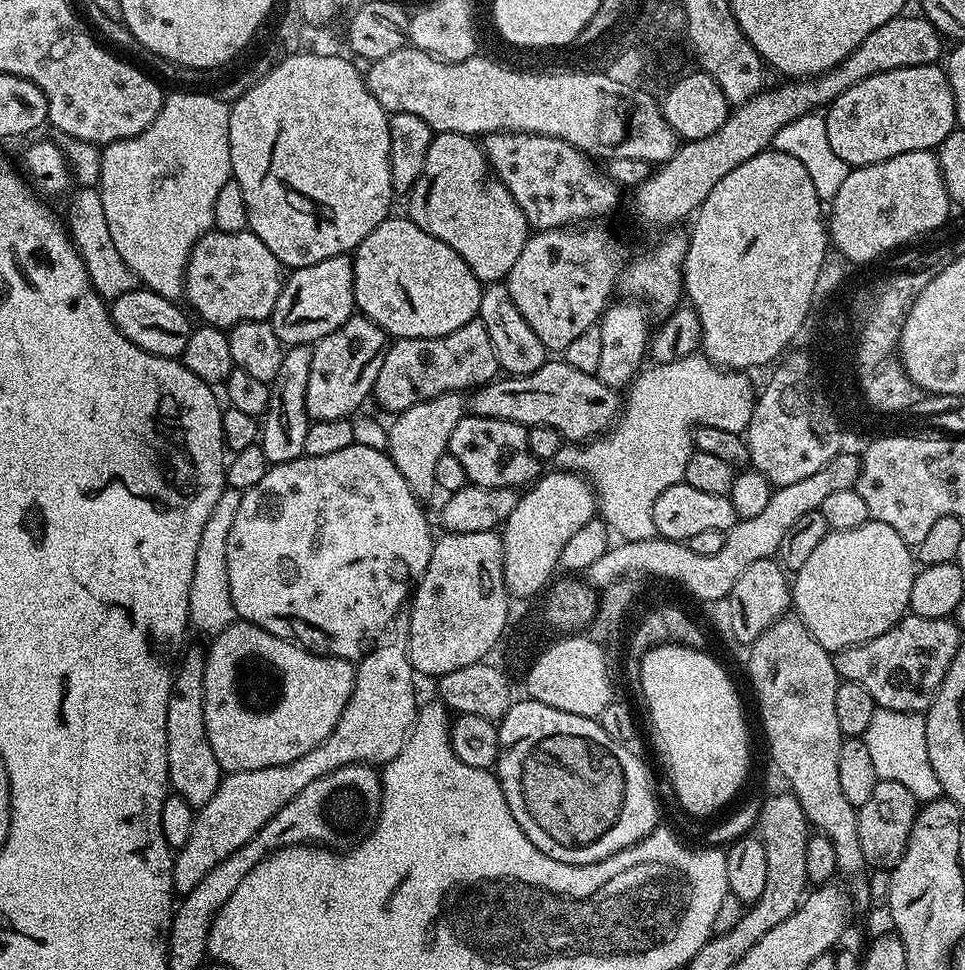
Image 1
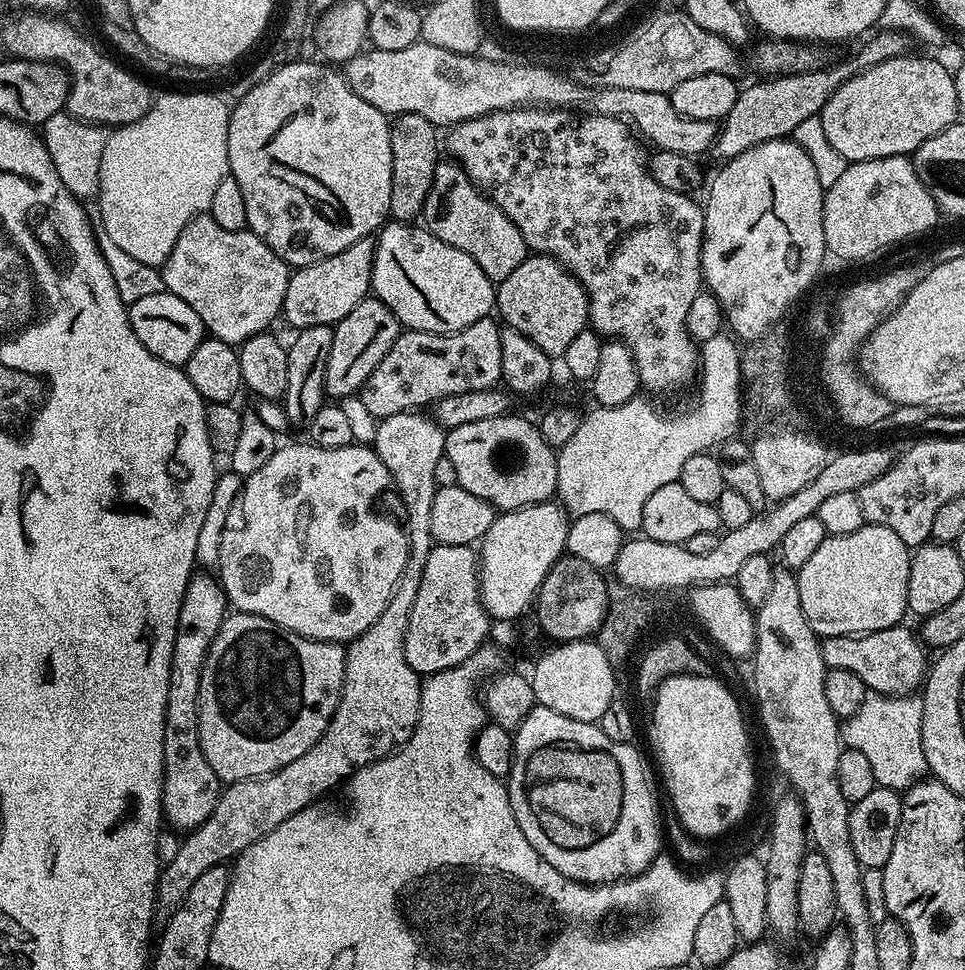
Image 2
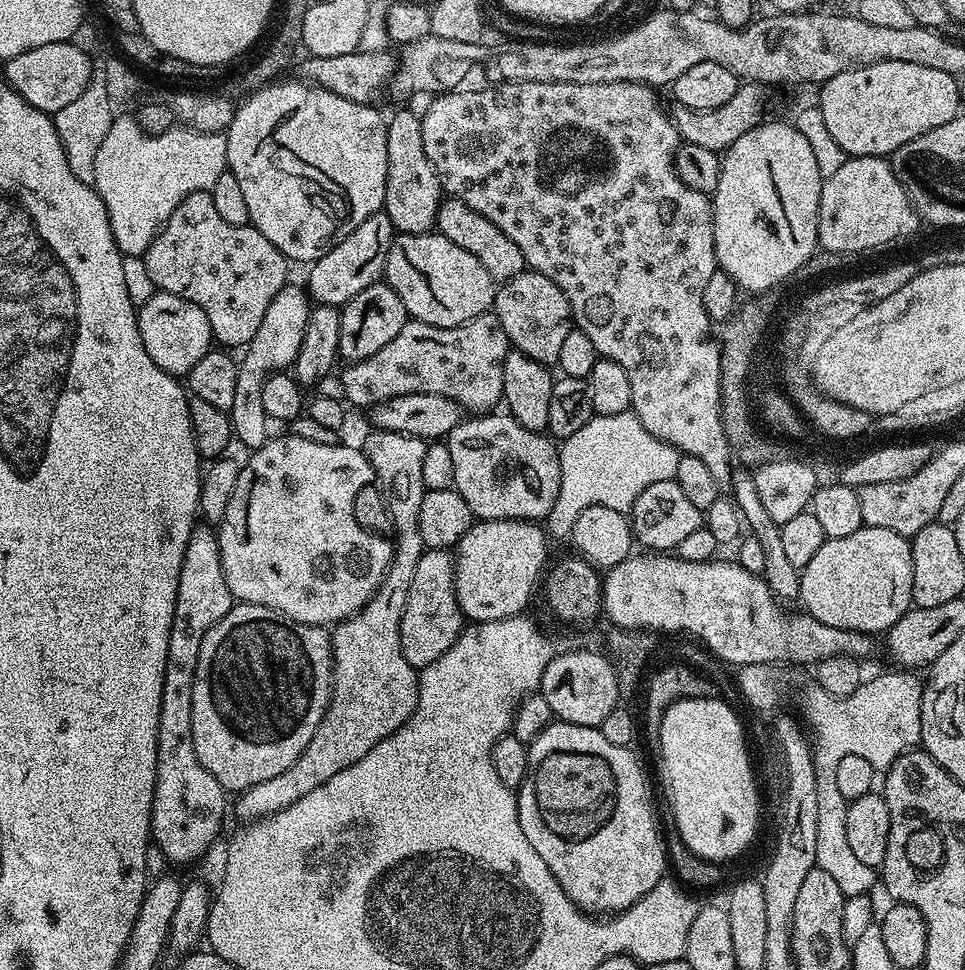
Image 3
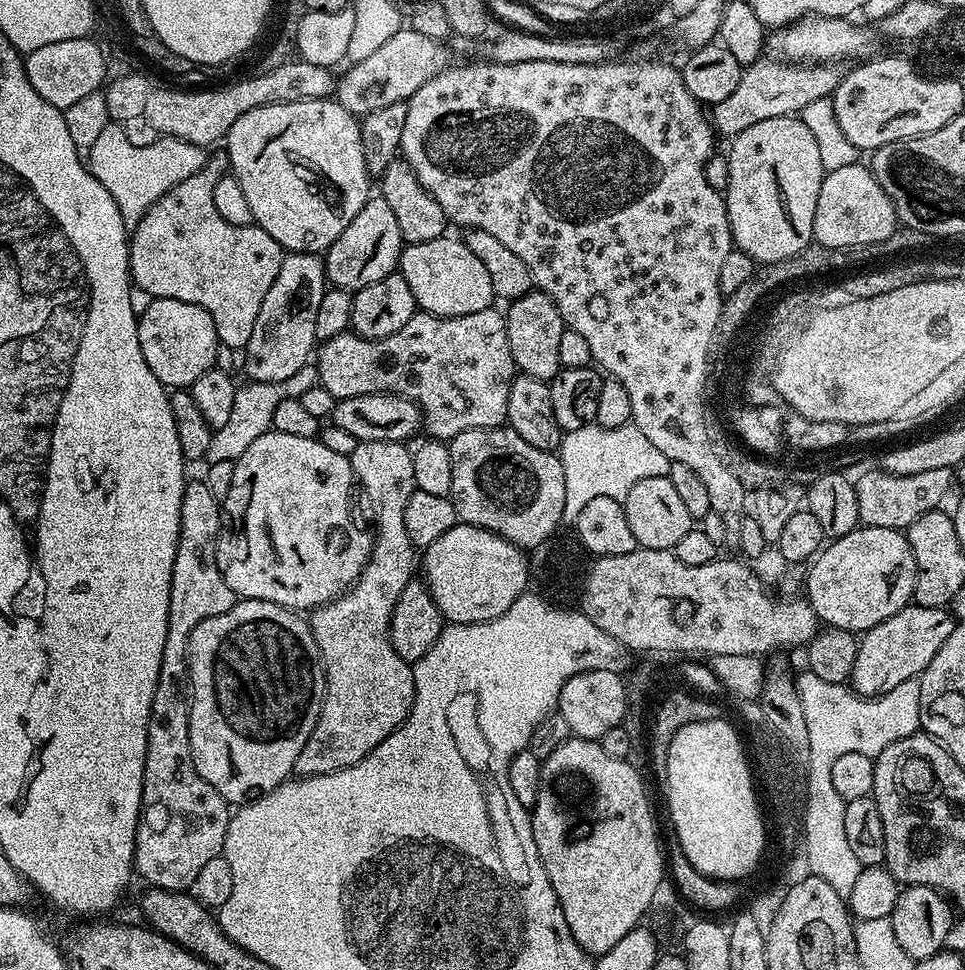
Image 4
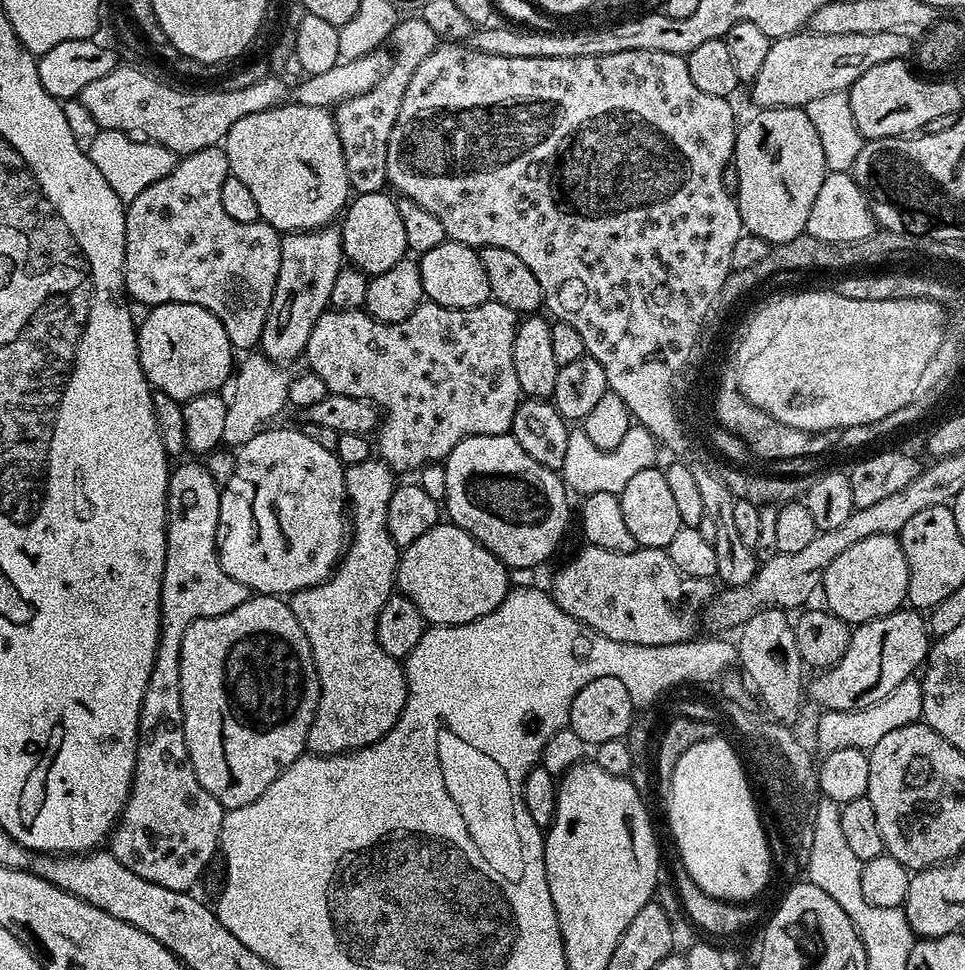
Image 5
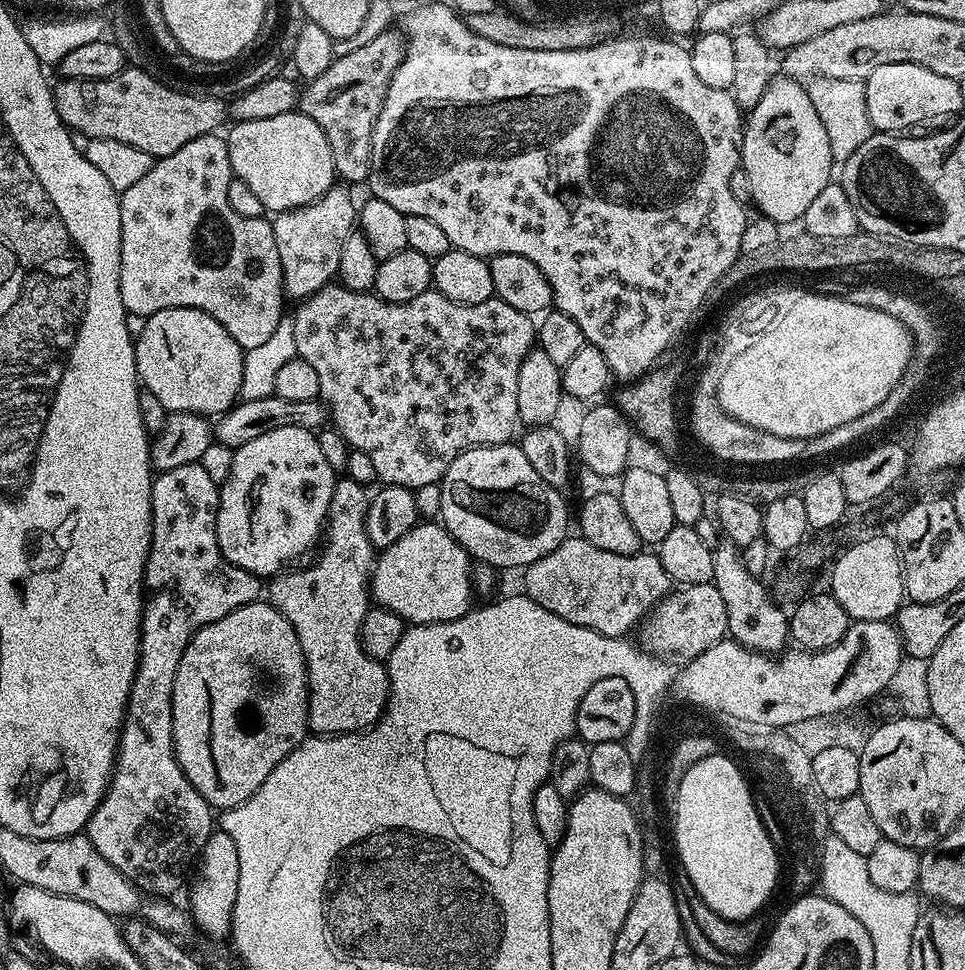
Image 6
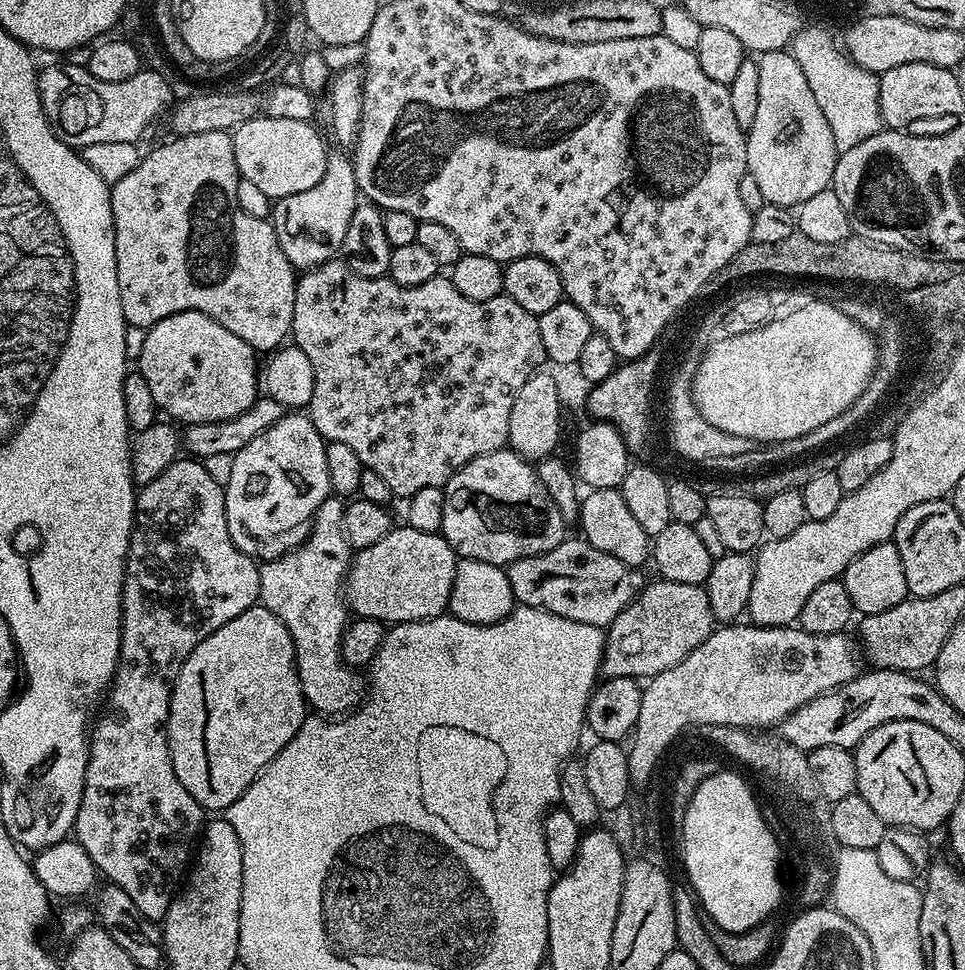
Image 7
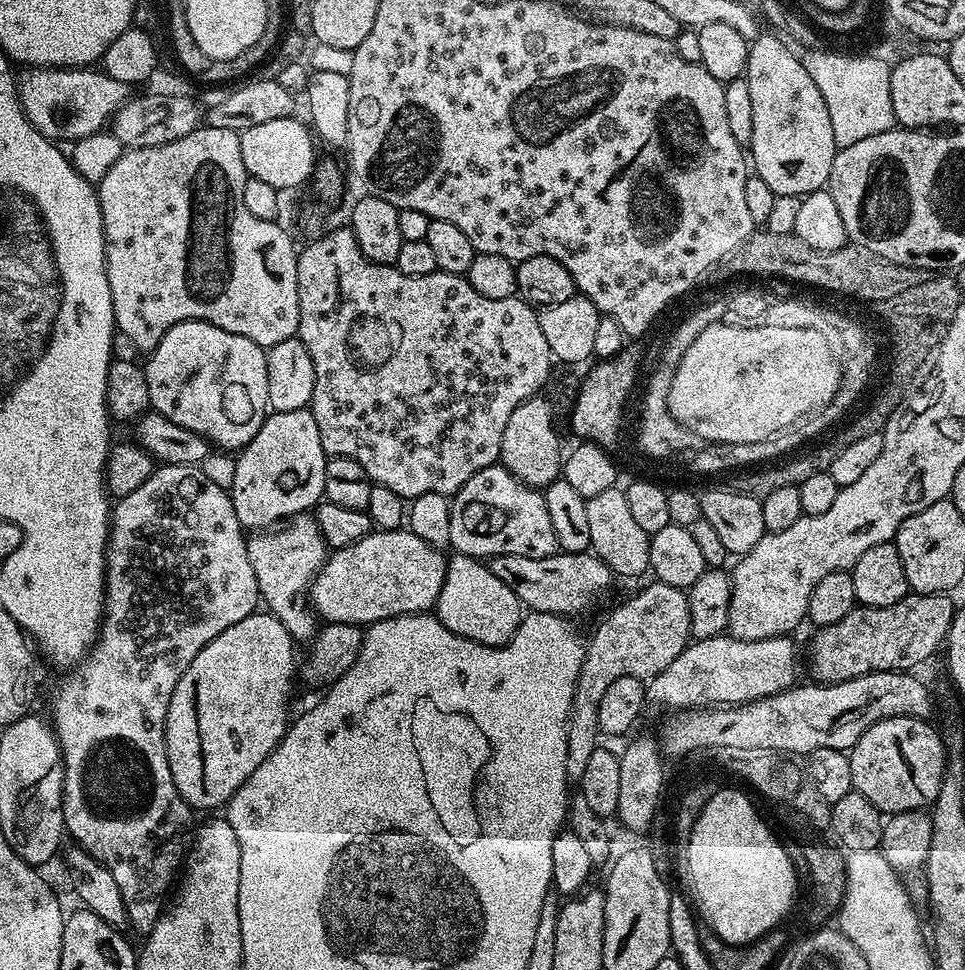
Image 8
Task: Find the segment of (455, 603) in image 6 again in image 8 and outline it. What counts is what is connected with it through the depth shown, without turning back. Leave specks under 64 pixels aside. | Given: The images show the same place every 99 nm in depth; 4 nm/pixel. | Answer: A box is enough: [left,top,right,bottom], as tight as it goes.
[306,530,446,626]

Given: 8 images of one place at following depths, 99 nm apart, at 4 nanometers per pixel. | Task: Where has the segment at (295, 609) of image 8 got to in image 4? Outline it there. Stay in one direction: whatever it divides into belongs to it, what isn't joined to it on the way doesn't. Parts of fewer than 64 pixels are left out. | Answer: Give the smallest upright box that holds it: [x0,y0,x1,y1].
[294,440,418,777]

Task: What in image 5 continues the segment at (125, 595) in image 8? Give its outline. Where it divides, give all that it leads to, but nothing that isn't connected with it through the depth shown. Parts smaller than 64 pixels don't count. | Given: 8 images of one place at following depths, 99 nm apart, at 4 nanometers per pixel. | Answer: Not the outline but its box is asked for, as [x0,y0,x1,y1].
[110,463,250,892]

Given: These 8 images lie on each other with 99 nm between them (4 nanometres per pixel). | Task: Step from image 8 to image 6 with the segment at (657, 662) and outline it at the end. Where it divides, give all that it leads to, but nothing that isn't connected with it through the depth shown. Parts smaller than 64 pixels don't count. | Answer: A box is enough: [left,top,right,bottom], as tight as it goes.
[643,583,729,658]

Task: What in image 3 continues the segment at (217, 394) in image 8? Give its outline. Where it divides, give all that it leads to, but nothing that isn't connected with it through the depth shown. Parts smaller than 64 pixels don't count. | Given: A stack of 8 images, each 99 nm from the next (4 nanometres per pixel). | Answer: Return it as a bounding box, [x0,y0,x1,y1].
[136,291,214,378]

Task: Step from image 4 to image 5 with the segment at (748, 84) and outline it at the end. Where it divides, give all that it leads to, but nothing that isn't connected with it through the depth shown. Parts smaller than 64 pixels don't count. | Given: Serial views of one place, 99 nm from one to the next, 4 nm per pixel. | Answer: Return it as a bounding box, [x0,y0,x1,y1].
[750,30,914,109]

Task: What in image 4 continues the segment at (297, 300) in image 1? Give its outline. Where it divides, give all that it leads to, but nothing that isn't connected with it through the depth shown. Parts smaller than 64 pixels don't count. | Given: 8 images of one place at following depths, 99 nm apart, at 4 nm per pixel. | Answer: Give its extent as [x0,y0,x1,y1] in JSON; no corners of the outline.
[323,198,405,294]

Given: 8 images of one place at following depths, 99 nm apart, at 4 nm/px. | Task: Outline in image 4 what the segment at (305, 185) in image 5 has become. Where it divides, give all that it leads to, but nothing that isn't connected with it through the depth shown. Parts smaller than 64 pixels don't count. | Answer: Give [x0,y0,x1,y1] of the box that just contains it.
[226,98,370,254]

